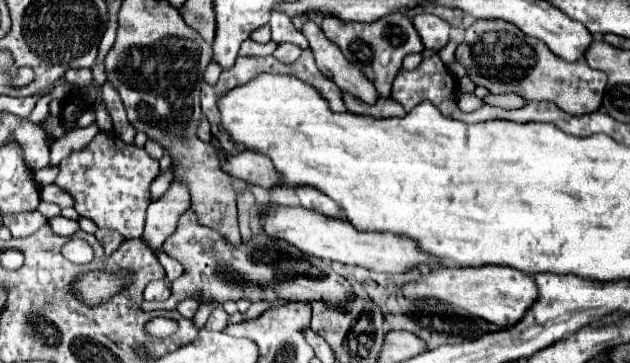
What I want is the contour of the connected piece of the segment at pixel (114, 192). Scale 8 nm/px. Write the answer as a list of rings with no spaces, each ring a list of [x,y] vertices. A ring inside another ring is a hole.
[[[99,131],[87,147],[83,147],[81,151],[73,151],[67,157],[67,161],[61,161],[59,169],[61,171],[55,179],[55,185],[65,189],[73,197],[73,201],[75,201],[73,207],[81,217],[91,219],[93,223],[97,223],[97,227],[121,231],[121,235],[127,235],[127,239],[141,237],[143,225],[145,225],[145,209],[151,203],[149,183],[159,175],[159,163],[155,159],[151,159],[145,153],[145,149],[139,149],[135,145],[127,145],[121,139],[117,139],[113,133]]]

